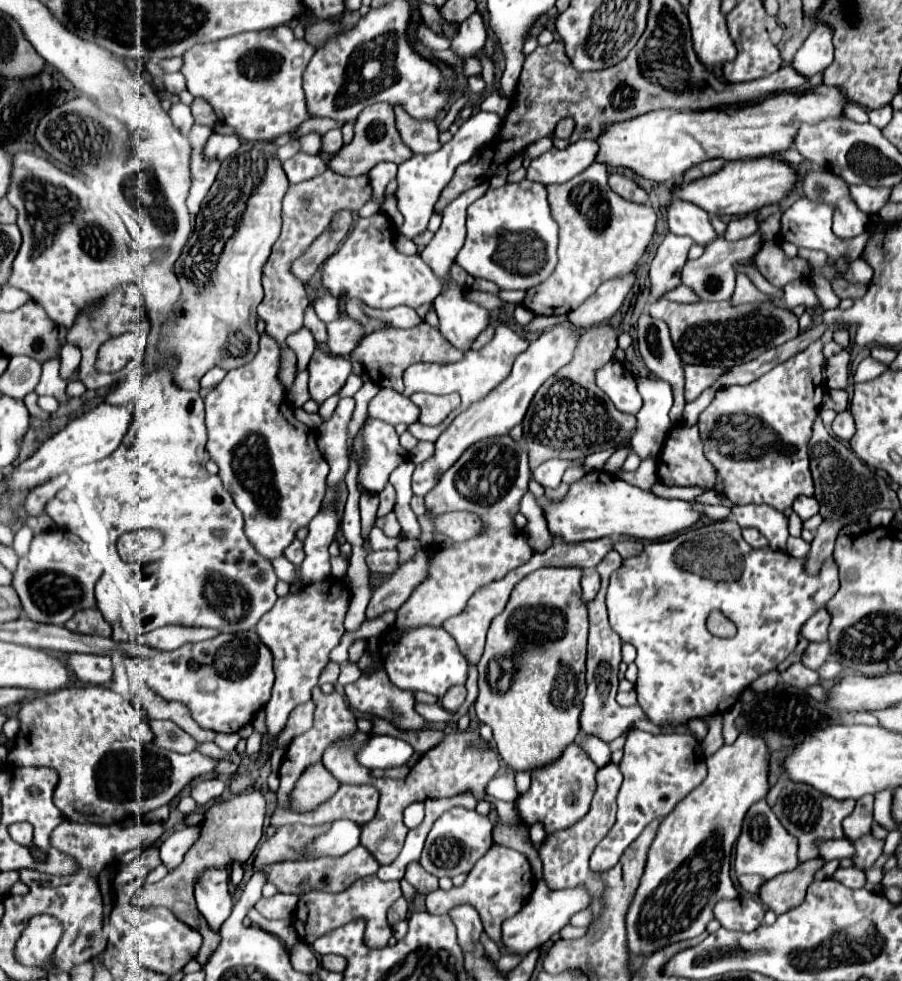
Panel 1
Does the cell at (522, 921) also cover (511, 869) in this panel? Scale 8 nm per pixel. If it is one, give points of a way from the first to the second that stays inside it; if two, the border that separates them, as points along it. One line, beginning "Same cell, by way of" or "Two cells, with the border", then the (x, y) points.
Two cells, with the border (505, 950), (504, 943), (501, 942), (503, 922), (515, 916), (517, 912), (524, 908), (524, 905), (527, 905), (537, 880)

